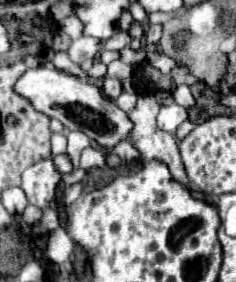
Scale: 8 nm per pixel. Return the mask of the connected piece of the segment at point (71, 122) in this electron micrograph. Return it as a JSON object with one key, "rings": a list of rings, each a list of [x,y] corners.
{"rings":[[[54,66],[28,68],[26,74],[16,82],[16,90],[24,98],[30,98],[36,110],[42,110],[46,116],[60,120],[70,130],[84,132],[90,140],[96,142],[96,146],[106,152],[114,150],[118,142],[130,140],[134,122],[128,118],[128,114],[120,110],[114,100],[106,98],[98,86],[82,82],[78,76],[56,70]]]}

